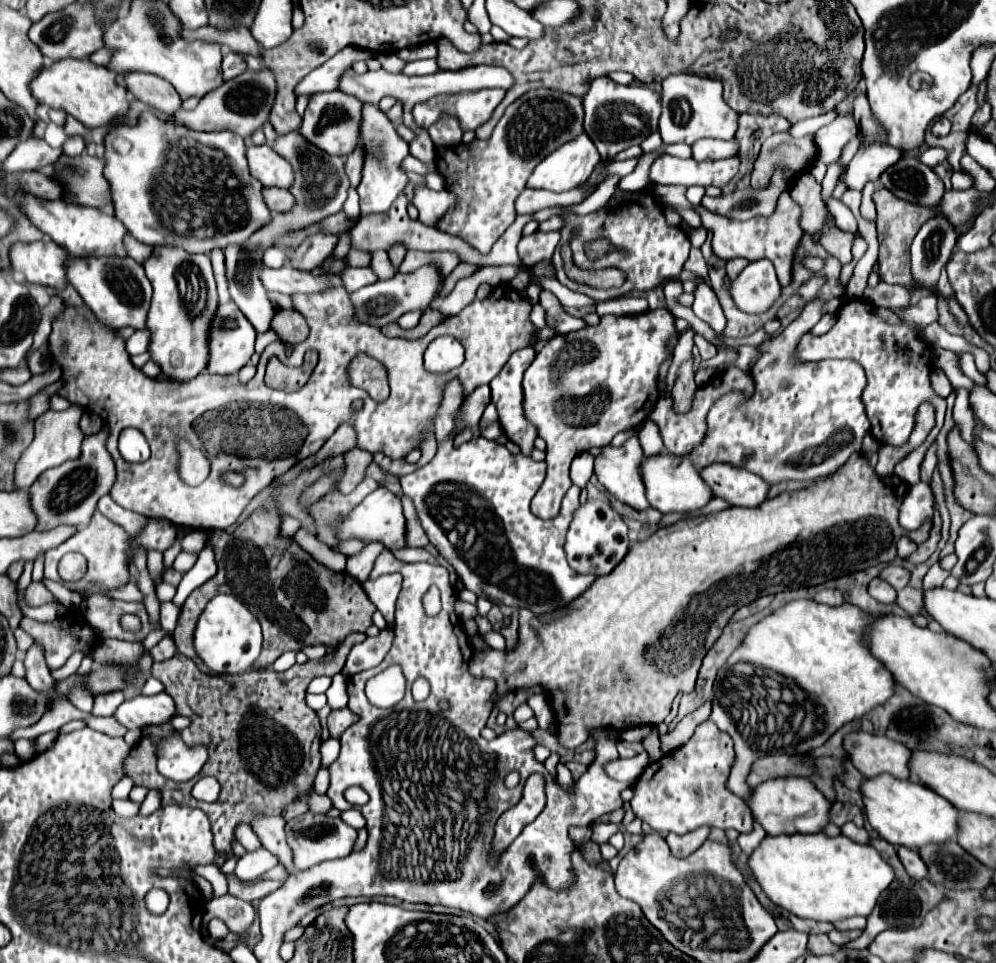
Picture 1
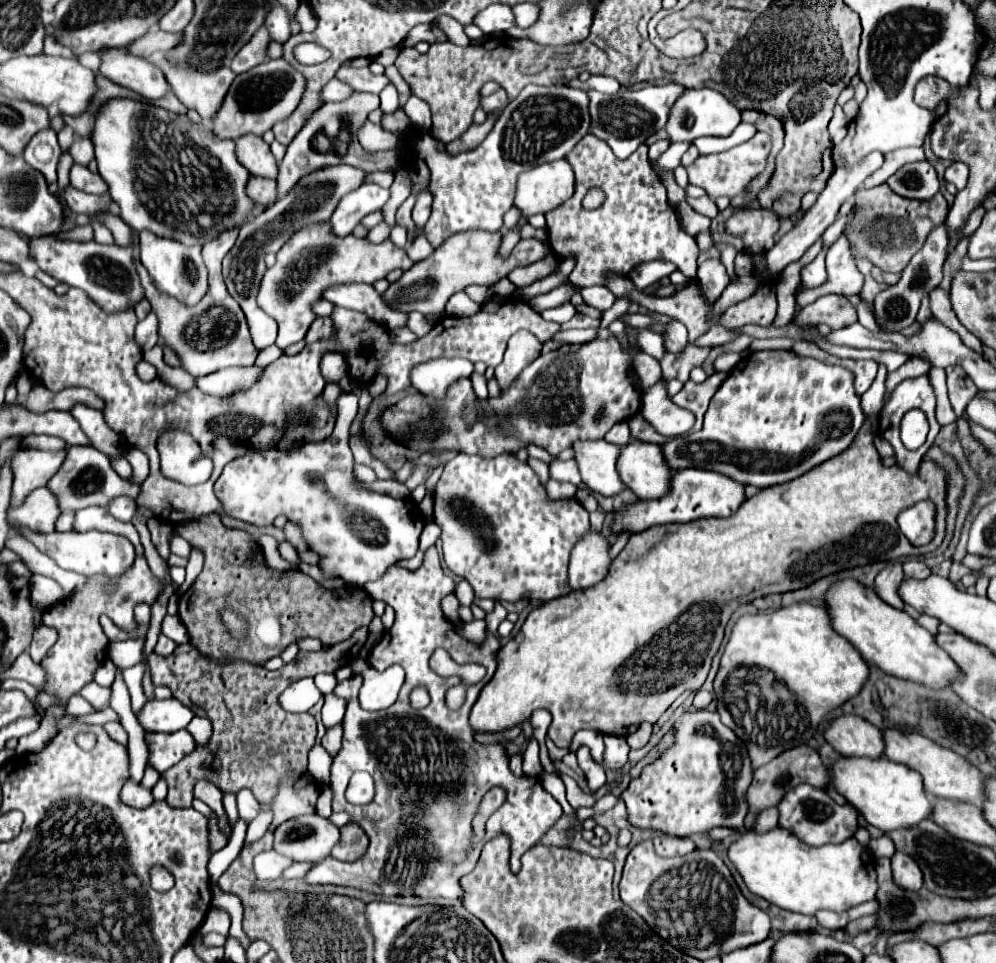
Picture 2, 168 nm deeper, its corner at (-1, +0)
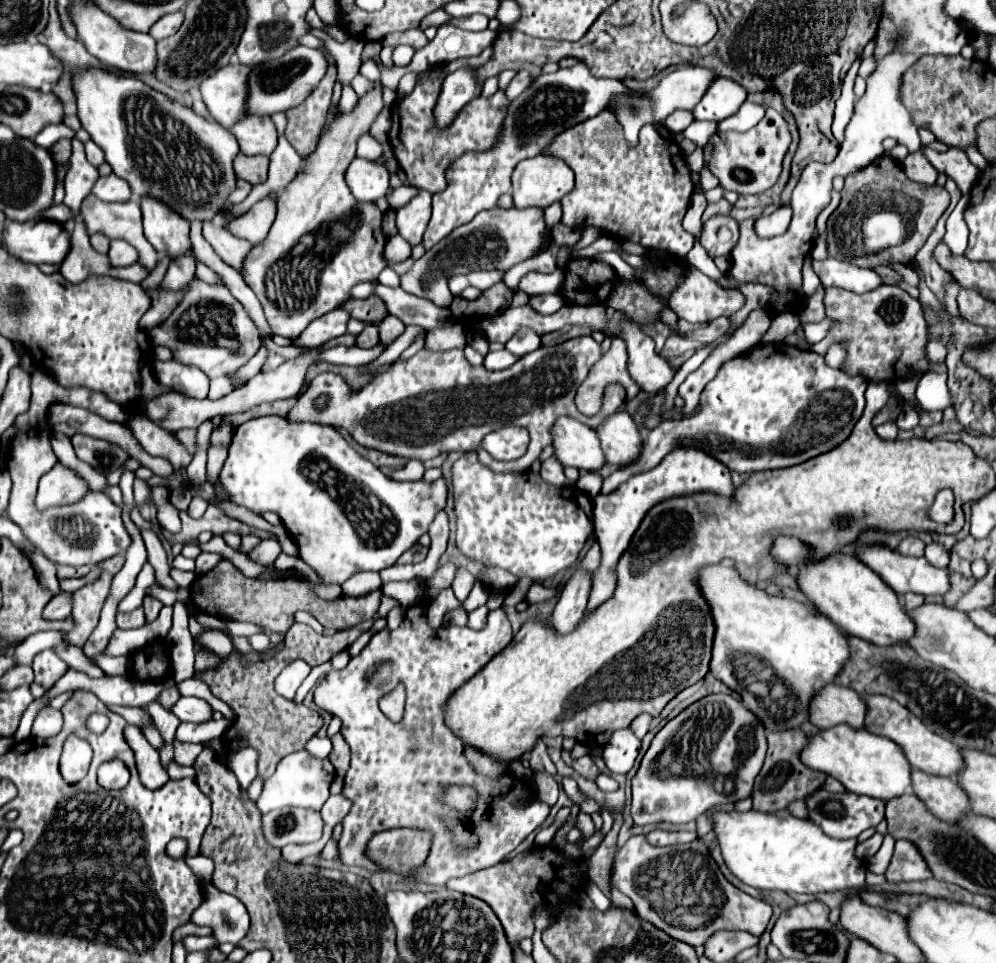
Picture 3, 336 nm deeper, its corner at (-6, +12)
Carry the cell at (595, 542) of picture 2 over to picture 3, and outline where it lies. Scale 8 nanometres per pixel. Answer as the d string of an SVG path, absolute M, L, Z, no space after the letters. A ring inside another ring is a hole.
M574 574L564 586L550 618L550 628L558 634L570 634L580 624L580 618L584 616L584 608L588 602L590 578L590 574Z

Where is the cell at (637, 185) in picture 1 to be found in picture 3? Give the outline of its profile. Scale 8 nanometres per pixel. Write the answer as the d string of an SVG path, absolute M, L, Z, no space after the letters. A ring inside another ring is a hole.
M692 122L686 130L684 130L684 136L690 138L692 142L696 142L700 148L718 132L718 122Z

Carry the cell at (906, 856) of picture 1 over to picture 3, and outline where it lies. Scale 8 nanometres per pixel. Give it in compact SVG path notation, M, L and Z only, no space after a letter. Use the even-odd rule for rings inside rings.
M898 840L894 858L886 870L888 882L912 882L912 880L928 880L932 878L932 872L922 858L920 850L908 842L908 840Z

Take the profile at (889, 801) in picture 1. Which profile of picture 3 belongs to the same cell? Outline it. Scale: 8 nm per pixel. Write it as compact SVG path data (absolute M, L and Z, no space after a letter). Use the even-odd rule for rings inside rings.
M846 724L820 730L814 736L808 736L808 744L800 750L800 760L810 770L820 770L834 776L846 786L848 792L866 794L872 798L896 798L910 792L910 762L904 758L904 752L890 738L876 736L866 728L852 728Z

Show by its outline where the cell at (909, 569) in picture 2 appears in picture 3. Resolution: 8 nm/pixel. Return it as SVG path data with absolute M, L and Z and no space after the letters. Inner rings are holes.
M932 542L926 546L926 560L936 566L936 568L948 568L950 564L950 552L940 544L940 542Z

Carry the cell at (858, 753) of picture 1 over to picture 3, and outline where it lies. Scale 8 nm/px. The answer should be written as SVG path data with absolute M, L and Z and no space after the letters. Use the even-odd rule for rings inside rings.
M834 682L820 688L808 704L808 718L820 730L842 722L860 728L864 724L864 714L866 706L862 698L852 688L838 686Z

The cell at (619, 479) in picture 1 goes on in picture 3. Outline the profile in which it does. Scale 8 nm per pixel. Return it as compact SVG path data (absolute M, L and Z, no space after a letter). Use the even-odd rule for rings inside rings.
M560 416L554 422L552 448L554 458L562 466L574 466L578 470L598 472L606 462L596 432L570 416Z

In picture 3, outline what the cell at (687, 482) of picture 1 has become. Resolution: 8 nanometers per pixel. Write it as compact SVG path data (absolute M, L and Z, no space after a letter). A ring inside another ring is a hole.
M622 408L604 420L596 428L596 434L600 438L606 460L614 466L624 466L636 460L640 454L642 434L638 430L638 424Z

